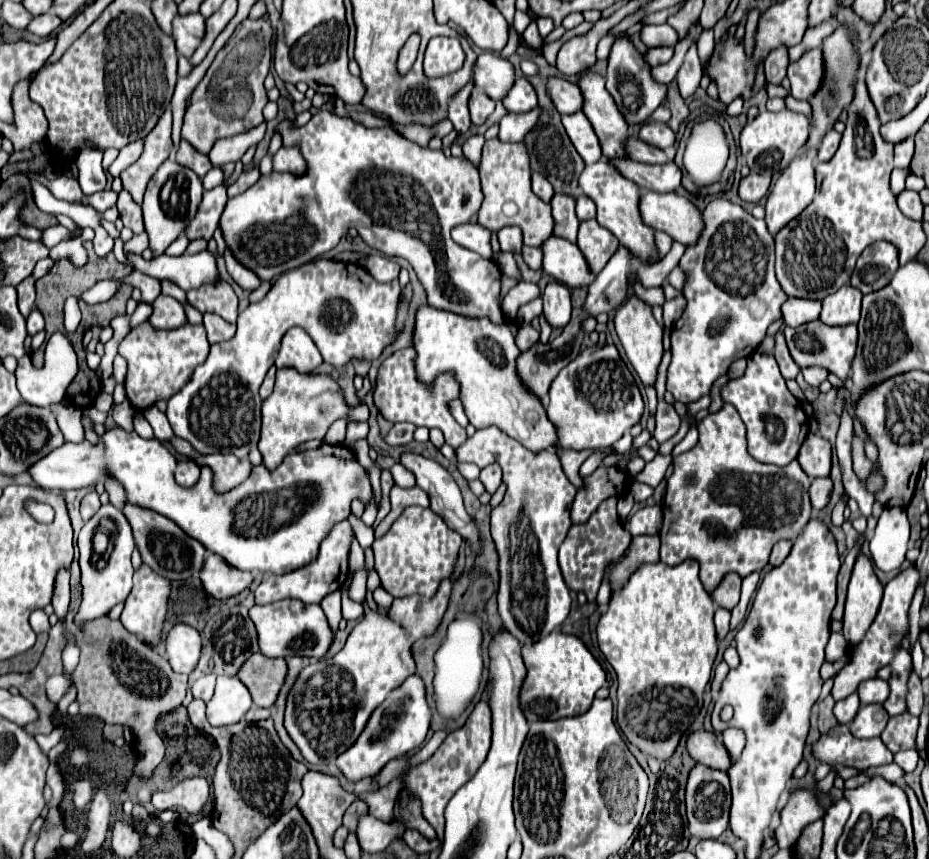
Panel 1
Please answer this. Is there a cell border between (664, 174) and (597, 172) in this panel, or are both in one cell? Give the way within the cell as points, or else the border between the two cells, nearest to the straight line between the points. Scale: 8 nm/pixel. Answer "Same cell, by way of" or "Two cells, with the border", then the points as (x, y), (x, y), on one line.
Two cells, with the border (606, 159), (622, 177), (639, 185), (642, 193)

